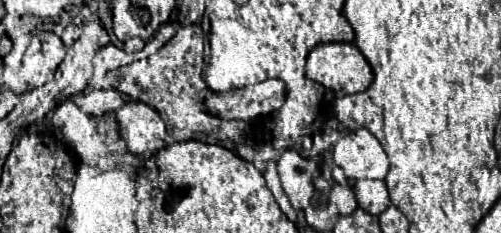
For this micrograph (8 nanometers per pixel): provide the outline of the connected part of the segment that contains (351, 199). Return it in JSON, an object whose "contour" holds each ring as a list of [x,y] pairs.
{"contour":[[[337,185],[333,191],[331,191],[331,199],[333,203],[337,205],[337,211],[341,215],[349,215],[357,209],[357,201],[355,201],[355,195],[353,195],[353,189],[347,187],[347,185]]]}

